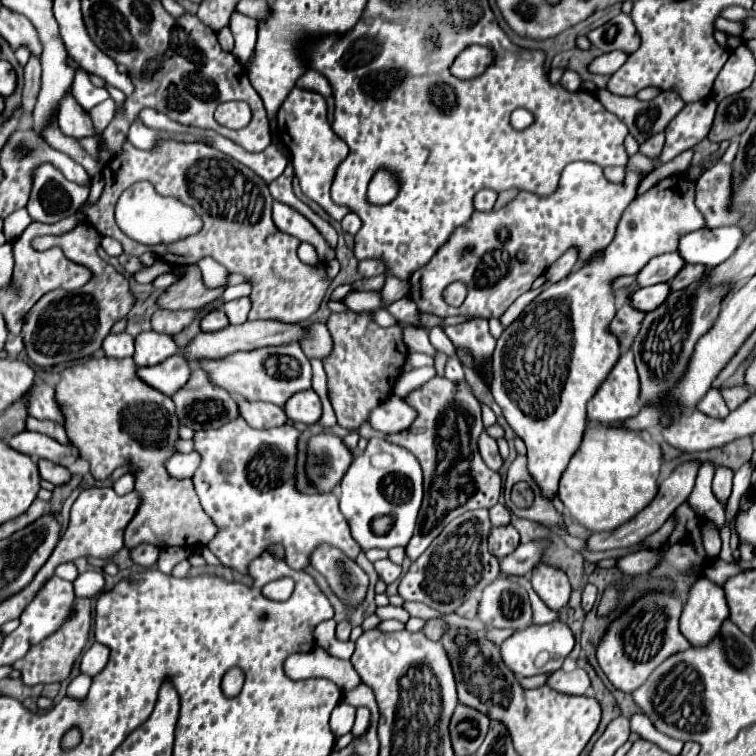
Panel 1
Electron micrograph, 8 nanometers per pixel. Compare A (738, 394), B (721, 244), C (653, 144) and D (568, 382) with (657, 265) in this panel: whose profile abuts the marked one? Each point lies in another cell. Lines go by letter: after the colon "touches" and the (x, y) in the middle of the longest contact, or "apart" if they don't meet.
A: apart
B: touches (682, 256)
C: apart
D: touches (655, 257)

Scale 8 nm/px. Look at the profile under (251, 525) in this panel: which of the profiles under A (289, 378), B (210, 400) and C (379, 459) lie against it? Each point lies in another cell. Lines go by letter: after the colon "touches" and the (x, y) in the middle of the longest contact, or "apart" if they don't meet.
A: apart
B: touches (219, 426)
C: touches (347, 523)

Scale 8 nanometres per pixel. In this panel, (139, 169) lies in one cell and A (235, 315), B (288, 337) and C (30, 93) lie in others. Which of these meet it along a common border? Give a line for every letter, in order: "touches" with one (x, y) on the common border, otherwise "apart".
A: touches (251, 307)
B: touches (273, 319)
C: apart

